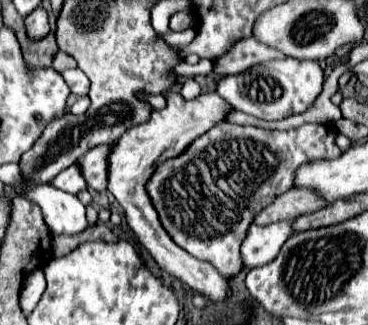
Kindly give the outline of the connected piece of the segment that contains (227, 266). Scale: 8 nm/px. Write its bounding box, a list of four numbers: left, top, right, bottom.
[147,122,341,280]

